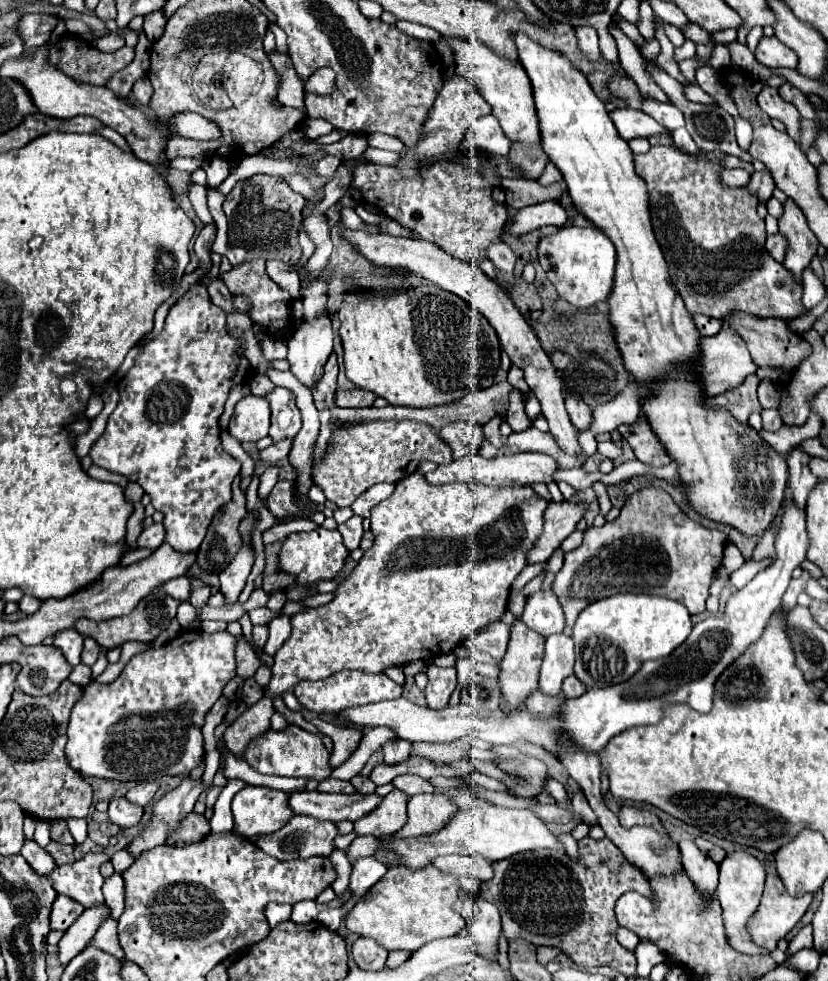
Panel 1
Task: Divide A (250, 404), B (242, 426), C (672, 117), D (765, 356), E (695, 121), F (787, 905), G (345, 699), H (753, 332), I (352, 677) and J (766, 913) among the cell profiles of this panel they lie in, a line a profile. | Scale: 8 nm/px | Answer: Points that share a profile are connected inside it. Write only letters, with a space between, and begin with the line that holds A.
A B
C
D H
E
F J
G I

